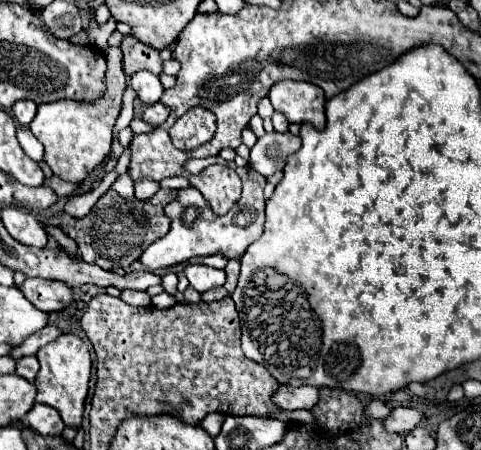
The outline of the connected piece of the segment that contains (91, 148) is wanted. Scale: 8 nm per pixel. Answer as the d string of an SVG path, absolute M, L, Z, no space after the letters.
M109 47L105 93L99 99L95 99L93 103L65 99L65 101L39 105L37 115L31 121L31 131L43 143L45 163L51 167L51 171L57 177L65 181L81 183L107 157L107 153L111 151L113 127L121 111L121 103L123 103L121 99L125 87L127 87L127 77L121 67L121 51L119 47Z

